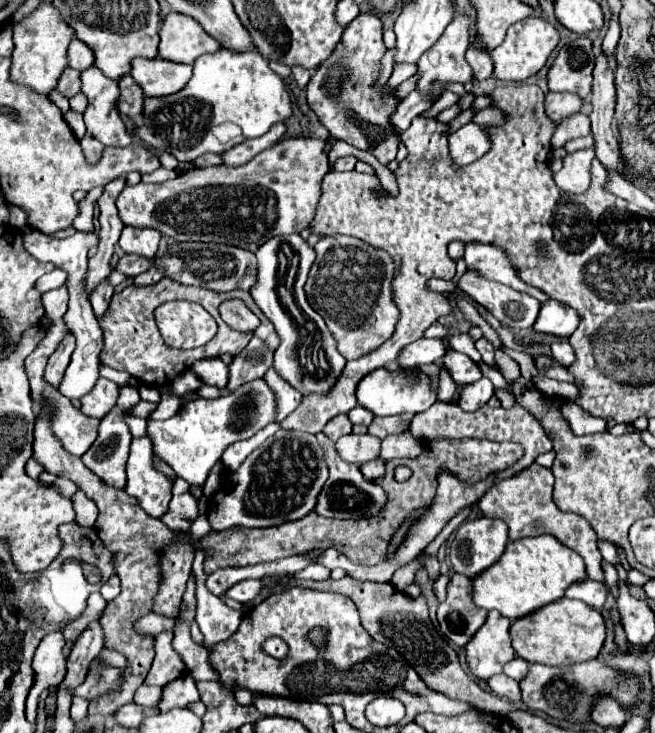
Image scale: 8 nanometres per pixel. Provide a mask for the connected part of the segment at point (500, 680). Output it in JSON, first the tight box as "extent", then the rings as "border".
{"extent":[488,673,520,703],"border":[[[504,673],[494,675],[494,677],[488,679],[488,685],[490,685],[490,689],[492,689],[494,693],[506,697],[508,701],[512,701],[512,703],[518,703],[518,701],[520,701],[520,687],[518,687],[518,683],[516,683],[514,679],[510,679],[508,675],[504,675]]]}

